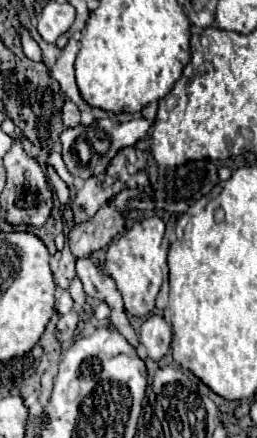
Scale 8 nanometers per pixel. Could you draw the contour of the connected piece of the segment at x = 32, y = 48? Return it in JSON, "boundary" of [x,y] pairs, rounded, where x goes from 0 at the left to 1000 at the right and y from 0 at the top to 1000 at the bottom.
{"boundary":[[[101,87],[101,91],[86,96],[86,105],[93,105],[101,132],[117,132],[117,137],[132,137],[132,142],[156,142],[156,137],[163,137],[163,114],[156,114],[156,105],[148,105],[125,87]]]}

